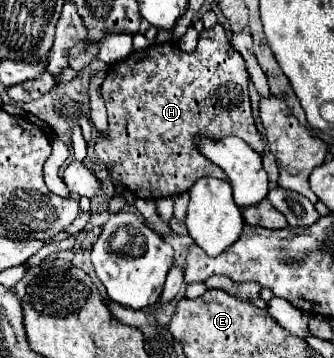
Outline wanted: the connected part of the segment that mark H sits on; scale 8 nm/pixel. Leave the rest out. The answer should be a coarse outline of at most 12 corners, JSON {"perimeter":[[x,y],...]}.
{"perimeter":[[222,25],[134,51],[94,153],[136,197],[226,179],[192,143],[264,153]]}

